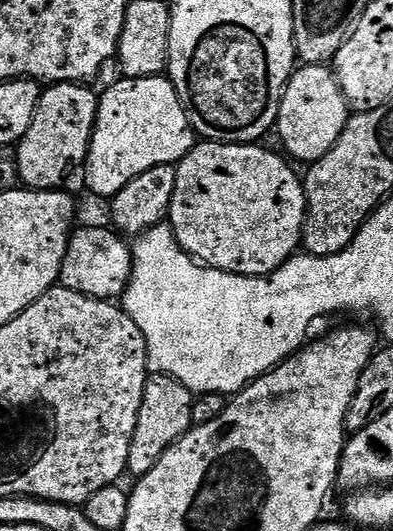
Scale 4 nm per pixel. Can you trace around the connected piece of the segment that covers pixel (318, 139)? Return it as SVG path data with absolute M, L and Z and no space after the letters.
M327 65L296 68L279 104L277 134L287 148L286 156L306 163L320 161L339 142L348 120L349 106L334 72Z

